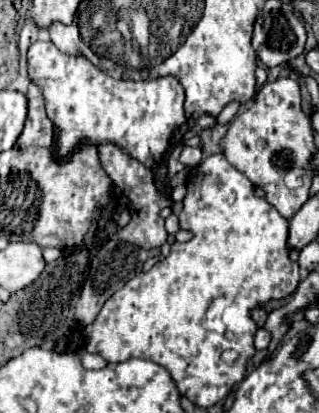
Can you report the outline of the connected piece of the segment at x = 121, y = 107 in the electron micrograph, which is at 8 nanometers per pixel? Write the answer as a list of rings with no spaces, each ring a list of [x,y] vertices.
[[[36,41],[28,49],[28,75],[40,87],[48,119],[58,129],[58,159],[70,157],[72,151],[88,143],[94,147],[114,143],[132,159],[154,169],[164,159],[176,129],[186,123],[184,87],[172,75],[152,81],[112,79],[84,55],[64,55],[50,41]]]

